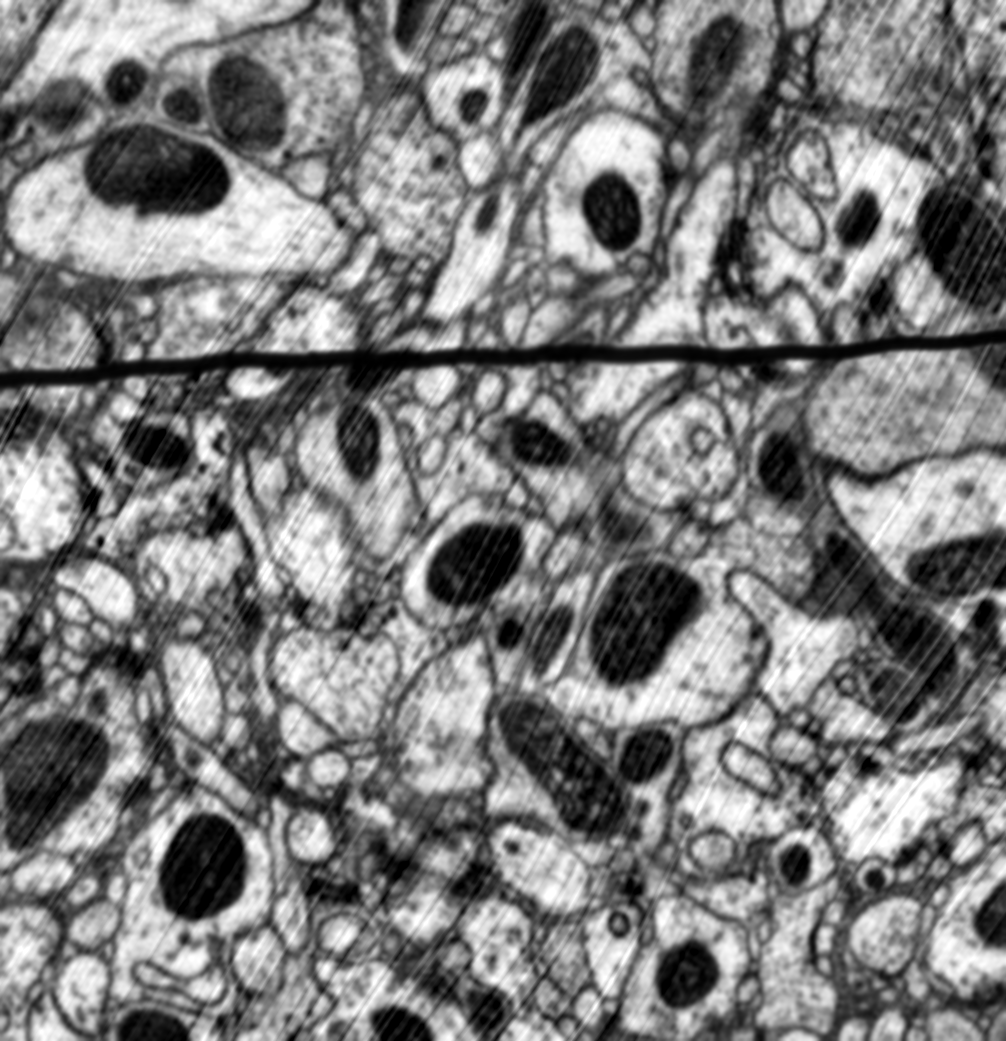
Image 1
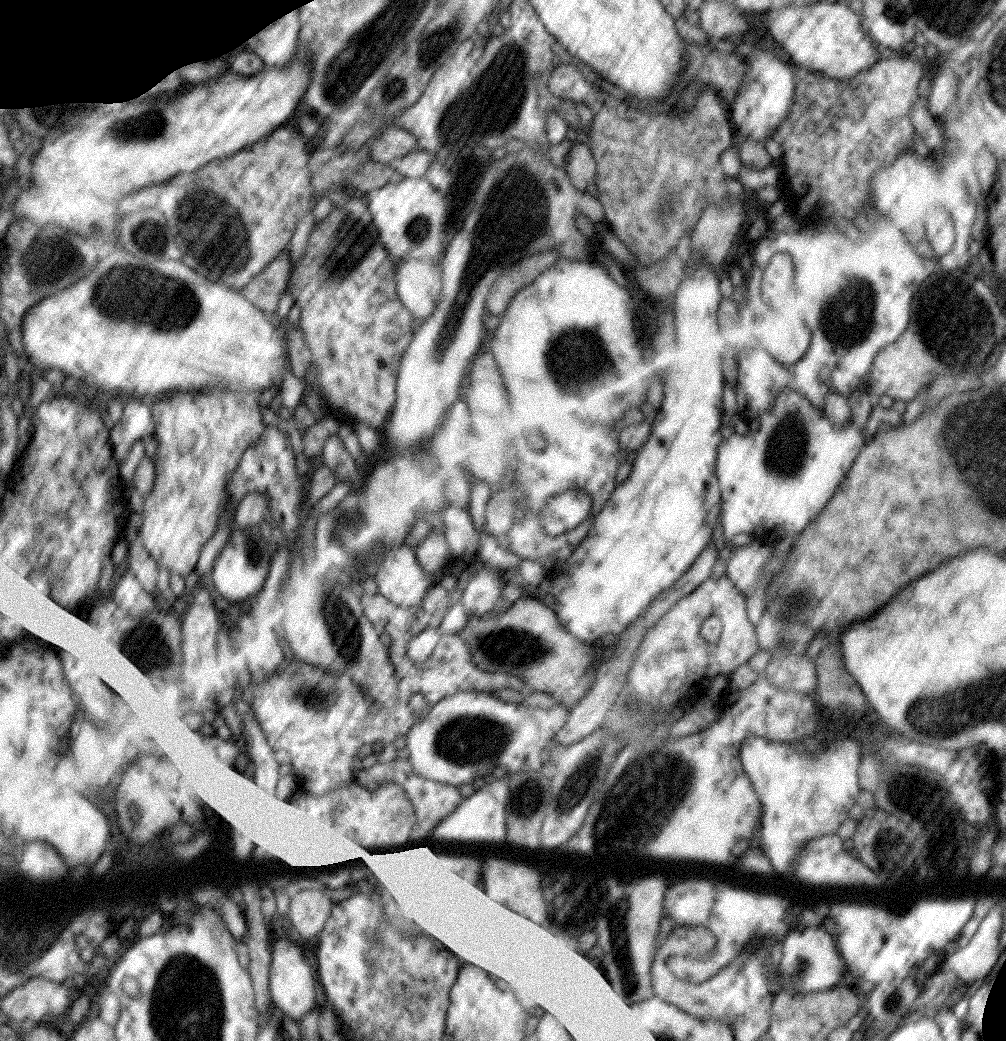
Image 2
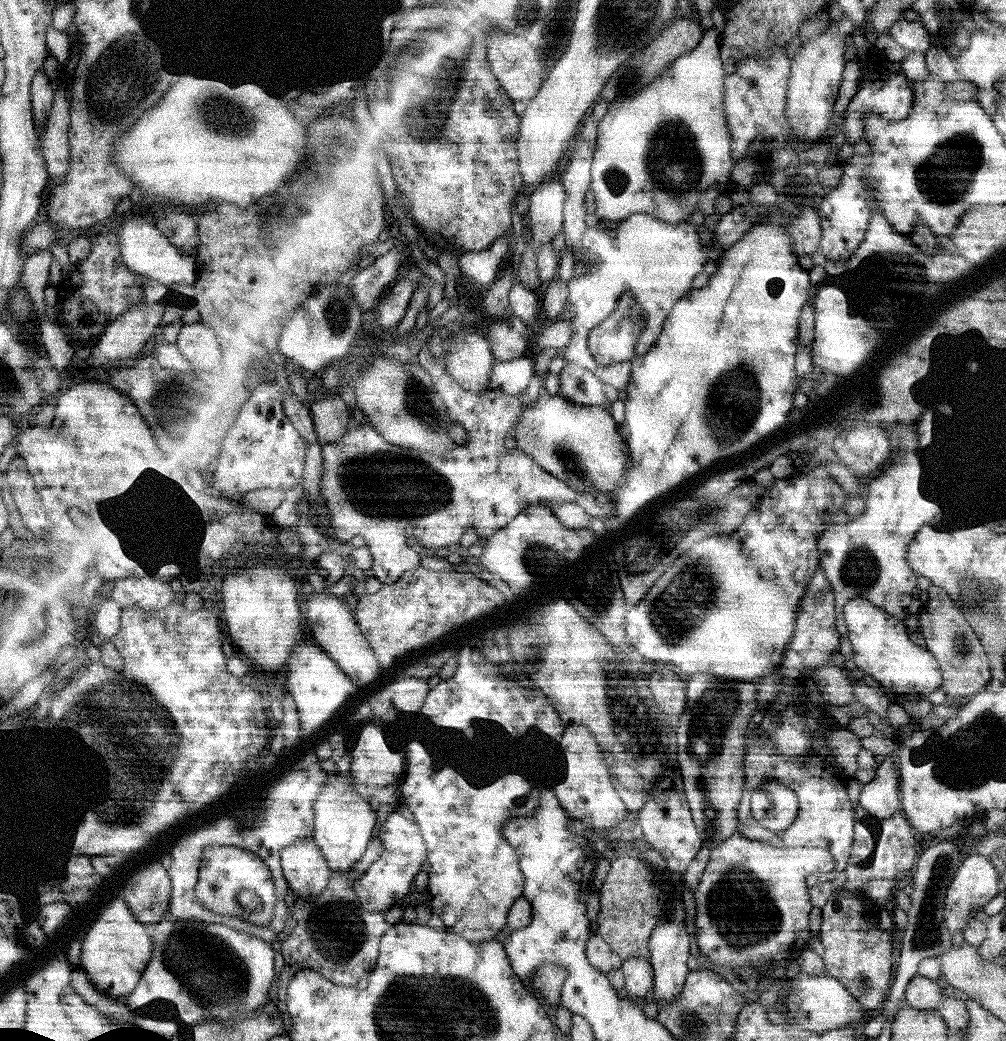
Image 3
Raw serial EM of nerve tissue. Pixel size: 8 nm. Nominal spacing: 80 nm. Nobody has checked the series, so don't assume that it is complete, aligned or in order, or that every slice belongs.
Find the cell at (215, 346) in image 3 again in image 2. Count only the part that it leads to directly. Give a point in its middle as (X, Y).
(148, 572)

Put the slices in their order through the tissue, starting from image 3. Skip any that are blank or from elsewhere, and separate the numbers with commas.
3, 2, 1

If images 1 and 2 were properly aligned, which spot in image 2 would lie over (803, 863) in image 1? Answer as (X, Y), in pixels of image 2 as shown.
(805, 974)

